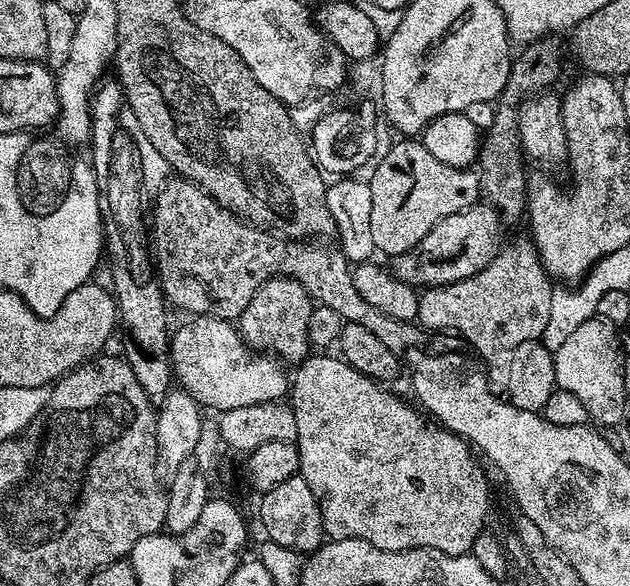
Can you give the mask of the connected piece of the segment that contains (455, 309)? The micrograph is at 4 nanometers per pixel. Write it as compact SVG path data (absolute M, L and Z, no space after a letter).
M528 236L508 245L509 242L497 250L493 261L483 267L483 271L450 285L426 288L419 296L416 320L422 330L450 329L470 341L481 356L480 364L494 395L508 394L517 349L523 347L523 343L543 337L555 288Z

